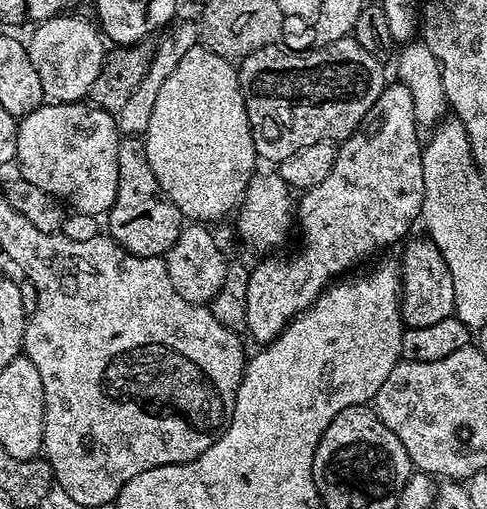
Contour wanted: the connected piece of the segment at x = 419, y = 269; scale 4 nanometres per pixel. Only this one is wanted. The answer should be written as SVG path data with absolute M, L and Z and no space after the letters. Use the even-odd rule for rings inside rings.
M429 236L421 237L411 237L401 247L403 250L402 258L400 257L402 272L400 305L403 323L409 328L428 328L428 324L437 324L439 320L451 317L455 313L452 272L448 272L448 264L444 264L444 256L440 248L436 248L434 241Z

